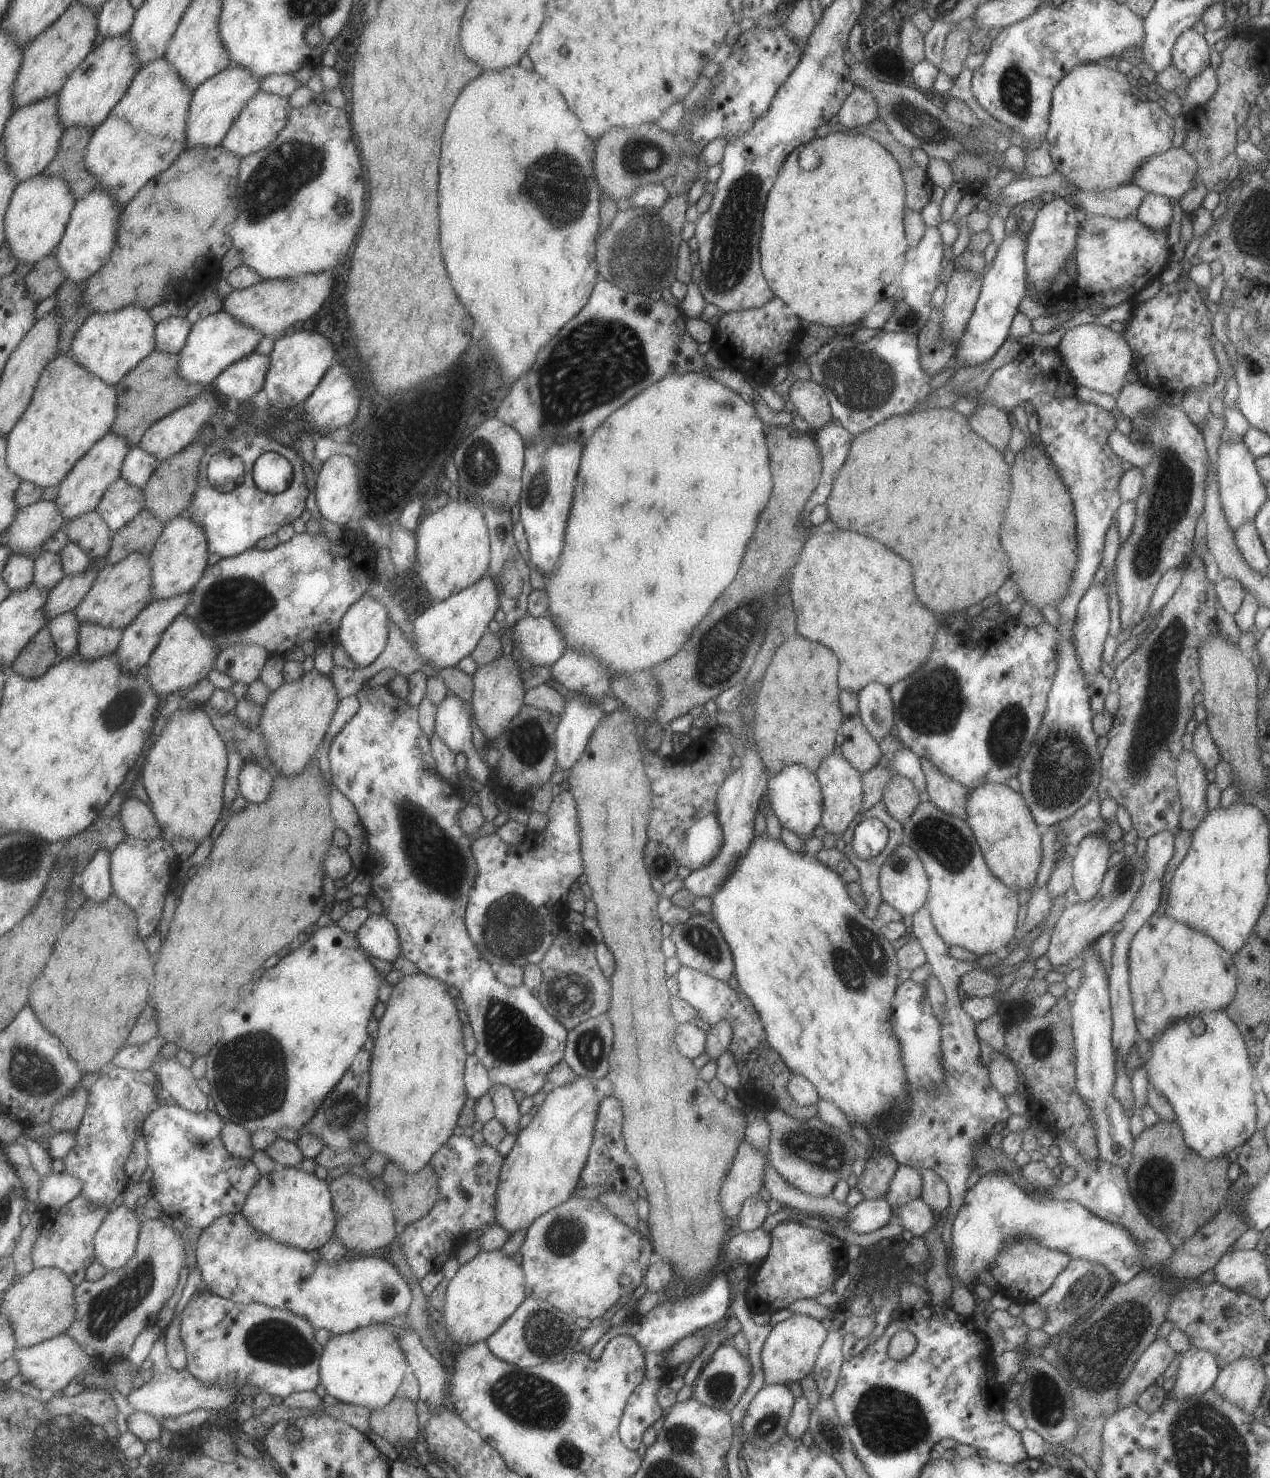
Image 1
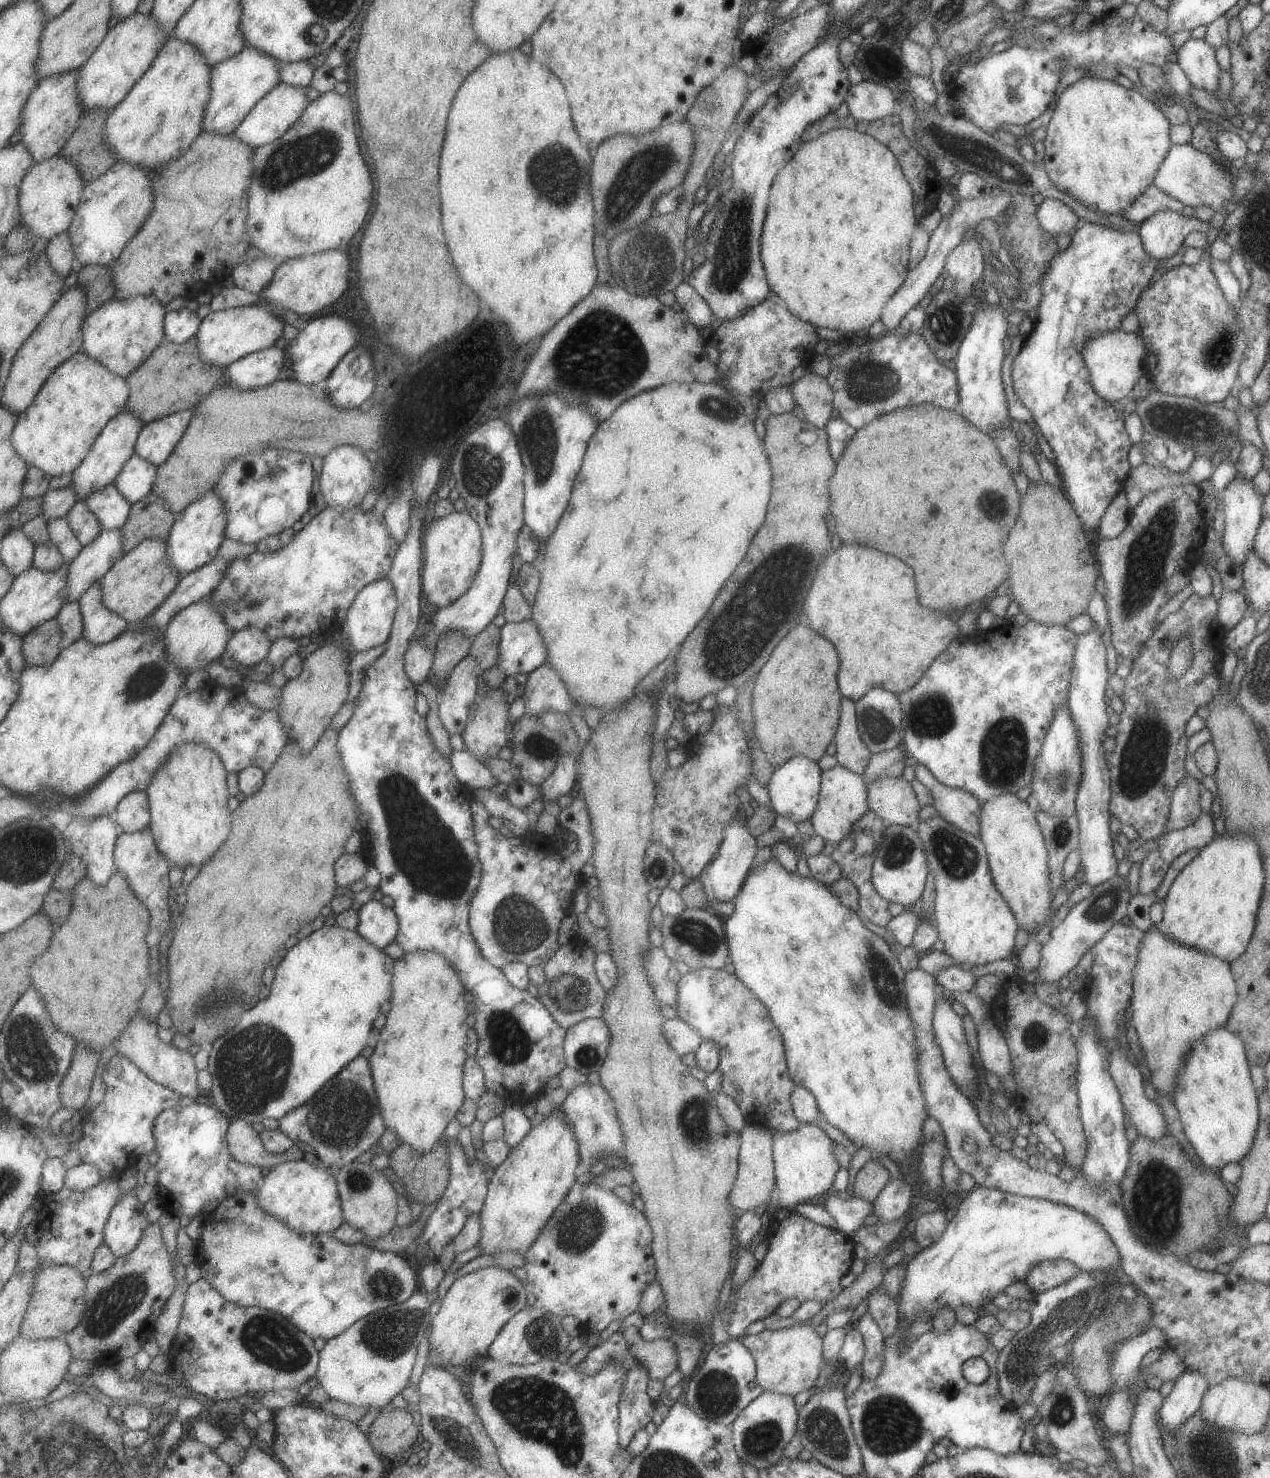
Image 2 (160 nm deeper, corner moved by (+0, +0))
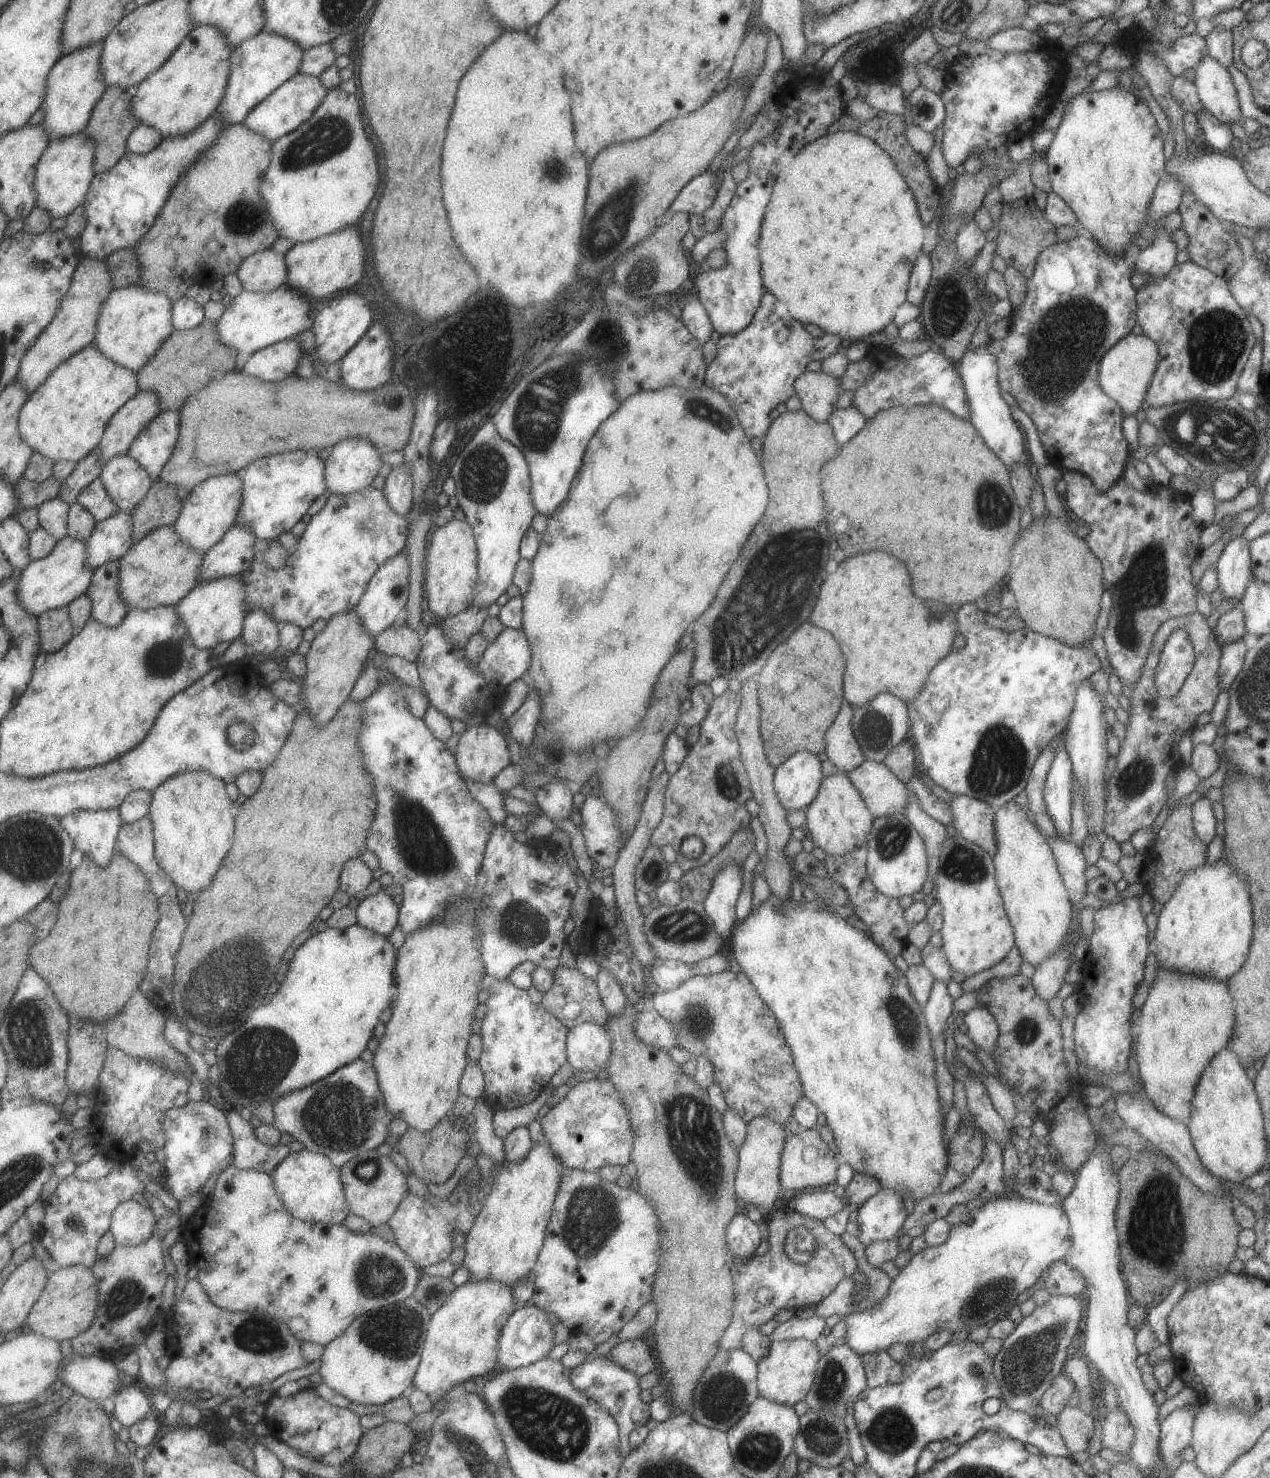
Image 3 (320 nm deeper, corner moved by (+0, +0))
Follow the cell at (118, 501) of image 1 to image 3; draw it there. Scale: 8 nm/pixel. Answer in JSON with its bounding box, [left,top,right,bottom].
[78,476,121,522]

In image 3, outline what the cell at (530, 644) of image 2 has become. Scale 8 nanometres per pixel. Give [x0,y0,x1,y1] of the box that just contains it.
[416,626,530,722]

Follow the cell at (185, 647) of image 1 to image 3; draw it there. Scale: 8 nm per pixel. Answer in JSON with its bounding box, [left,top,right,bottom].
[174,574,247,650]

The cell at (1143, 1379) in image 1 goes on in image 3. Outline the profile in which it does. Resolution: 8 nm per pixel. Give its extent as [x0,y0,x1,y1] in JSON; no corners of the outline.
[1101,1410,1134,1454]

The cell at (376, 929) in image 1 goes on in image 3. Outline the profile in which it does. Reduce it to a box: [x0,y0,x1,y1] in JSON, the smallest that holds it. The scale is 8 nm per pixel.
[354,888,398,936]

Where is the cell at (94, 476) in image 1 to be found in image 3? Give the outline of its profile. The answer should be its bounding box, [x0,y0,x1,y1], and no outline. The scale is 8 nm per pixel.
[99,390,160,464]

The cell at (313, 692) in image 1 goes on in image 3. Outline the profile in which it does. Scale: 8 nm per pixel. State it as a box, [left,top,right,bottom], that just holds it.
[301,609,373,725]

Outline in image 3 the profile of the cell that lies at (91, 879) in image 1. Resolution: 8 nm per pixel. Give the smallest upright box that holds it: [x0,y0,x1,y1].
[63,807,124,868]

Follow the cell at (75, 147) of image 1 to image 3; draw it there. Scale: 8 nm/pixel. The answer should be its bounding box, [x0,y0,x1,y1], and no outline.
[84,85,140,173]

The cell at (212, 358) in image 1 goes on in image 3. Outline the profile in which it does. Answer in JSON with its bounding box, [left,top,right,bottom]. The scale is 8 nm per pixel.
[215,286,311,355]

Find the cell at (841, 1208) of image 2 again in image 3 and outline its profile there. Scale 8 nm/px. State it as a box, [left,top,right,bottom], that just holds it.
[785,1190,845,1221]

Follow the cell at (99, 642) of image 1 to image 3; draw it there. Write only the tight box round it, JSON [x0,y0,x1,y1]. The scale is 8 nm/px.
[87,560,129,627]

